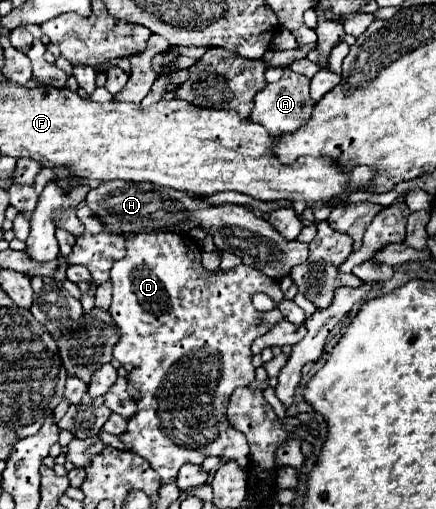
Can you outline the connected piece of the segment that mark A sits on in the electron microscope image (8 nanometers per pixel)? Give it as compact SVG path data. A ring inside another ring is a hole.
M283 69L283 77L277 83L267 83L255 97L253 97L253 111L249 115L249 119L253 123L259 123L265 127L265 131L269 131L269 135L279 137L281 133L291 133L295 129L299 129L305 119L309 119L311 111L313 111L313 99L309 97L309 79L293 73L291 69Z

